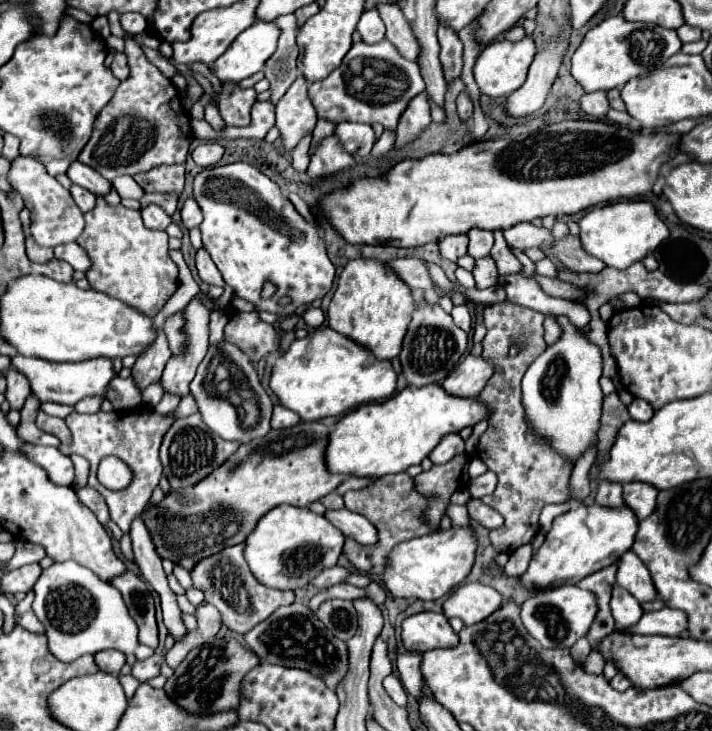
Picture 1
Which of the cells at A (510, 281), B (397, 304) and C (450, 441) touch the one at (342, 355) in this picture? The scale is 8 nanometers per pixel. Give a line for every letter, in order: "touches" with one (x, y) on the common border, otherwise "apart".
A: apart
B: touches (357, 343)
C: apart

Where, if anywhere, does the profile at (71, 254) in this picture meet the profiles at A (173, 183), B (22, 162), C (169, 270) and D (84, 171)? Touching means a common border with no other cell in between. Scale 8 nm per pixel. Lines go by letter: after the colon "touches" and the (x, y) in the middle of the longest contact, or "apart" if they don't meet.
A: apart
B: touches (64, 243)
C: touches (87, 254)
D: apart

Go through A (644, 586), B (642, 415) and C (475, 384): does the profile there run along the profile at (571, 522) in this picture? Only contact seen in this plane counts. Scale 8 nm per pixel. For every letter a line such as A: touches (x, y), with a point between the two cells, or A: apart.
A: touches (623, 553)
B: apart
C: apart

